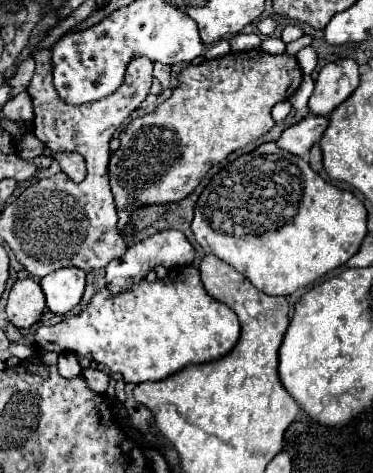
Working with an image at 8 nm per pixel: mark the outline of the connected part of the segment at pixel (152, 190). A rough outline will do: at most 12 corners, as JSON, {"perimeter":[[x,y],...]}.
{"perimeter":[[293,56],[187,66],[109,160],[117,210],[187,198],[275,126]]}

